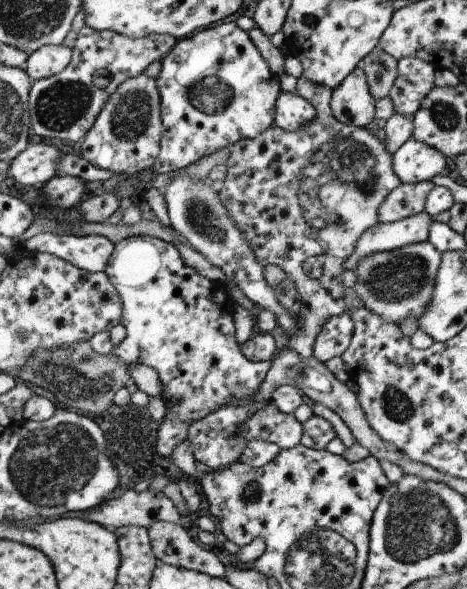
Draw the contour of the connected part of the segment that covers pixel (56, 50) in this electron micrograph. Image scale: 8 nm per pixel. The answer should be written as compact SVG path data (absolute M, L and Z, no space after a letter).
M63 44L47 45L30 55L25 69L33 83L36 83L63 72L71 64L73 54L73 49Z

